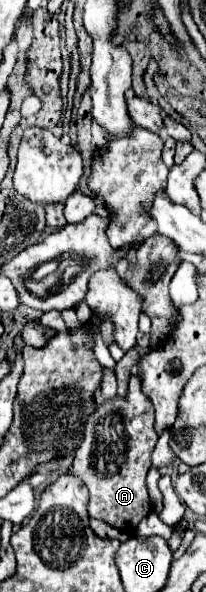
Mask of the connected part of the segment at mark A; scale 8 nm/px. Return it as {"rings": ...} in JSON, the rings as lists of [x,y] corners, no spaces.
{"rings":[[[131,376],[127,398],[117,396],[115,400],[99,404],[95,418],[89,418],[85,426],[85,438],[69,470],[73,476],[81,478],[81,482],[91,492],[89,516],[103,520],[127,534],[133,534],[139,522],[153,510],[145,484],[147,472],[151,468],[151,452],[159,438],[153,424],[153,404],[147,396],[143,396],[141,380]]]}

